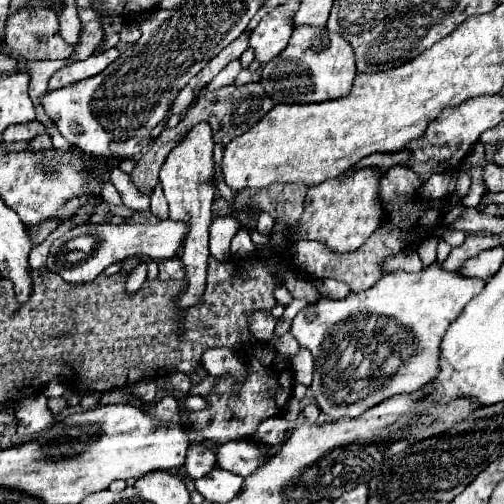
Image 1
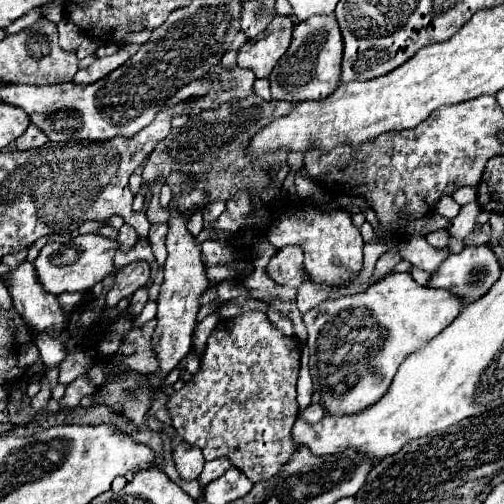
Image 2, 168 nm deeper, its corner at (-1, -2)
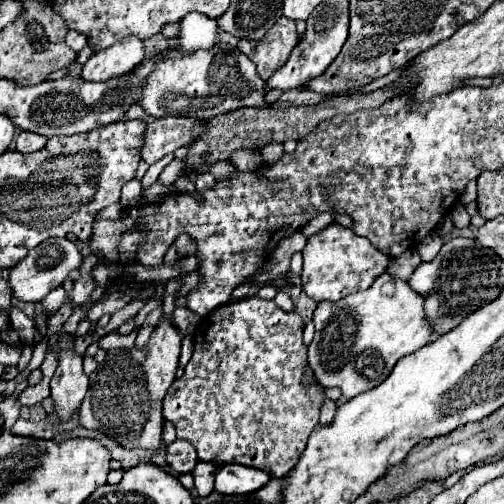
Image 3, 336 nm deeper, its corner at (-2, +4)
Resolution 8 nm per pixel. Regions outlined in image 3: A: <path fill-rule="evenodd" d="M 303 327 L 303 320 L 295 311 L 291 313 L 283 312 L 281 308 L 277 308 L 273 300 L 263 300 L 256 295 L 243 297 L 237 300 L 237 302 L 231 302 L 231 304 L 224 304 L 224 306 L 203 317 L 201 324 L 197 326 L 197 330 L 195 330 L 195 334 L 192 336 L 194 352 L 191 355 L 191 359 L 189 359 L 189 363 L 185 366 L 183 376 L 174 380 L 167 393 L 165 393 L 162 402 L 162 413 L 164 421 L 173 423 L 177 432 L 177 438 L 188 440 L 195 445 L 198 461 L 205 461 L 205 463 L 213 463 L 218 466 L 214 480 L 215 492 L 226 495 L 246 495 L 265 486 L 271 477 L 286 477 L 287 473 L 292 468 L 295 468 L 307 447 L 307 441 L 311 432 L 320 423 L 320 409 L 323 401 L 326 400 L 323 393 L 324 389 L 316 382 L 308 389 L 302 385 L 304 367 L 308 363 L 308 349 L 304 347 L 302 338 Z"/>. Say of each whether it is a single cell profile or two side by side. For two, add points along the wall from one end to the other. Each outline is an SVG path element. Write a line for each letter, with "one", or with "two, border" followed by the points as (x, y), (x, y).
A: two, border (218, 466), (222, 463), (241, 463), (259, 468), (272, 476)

